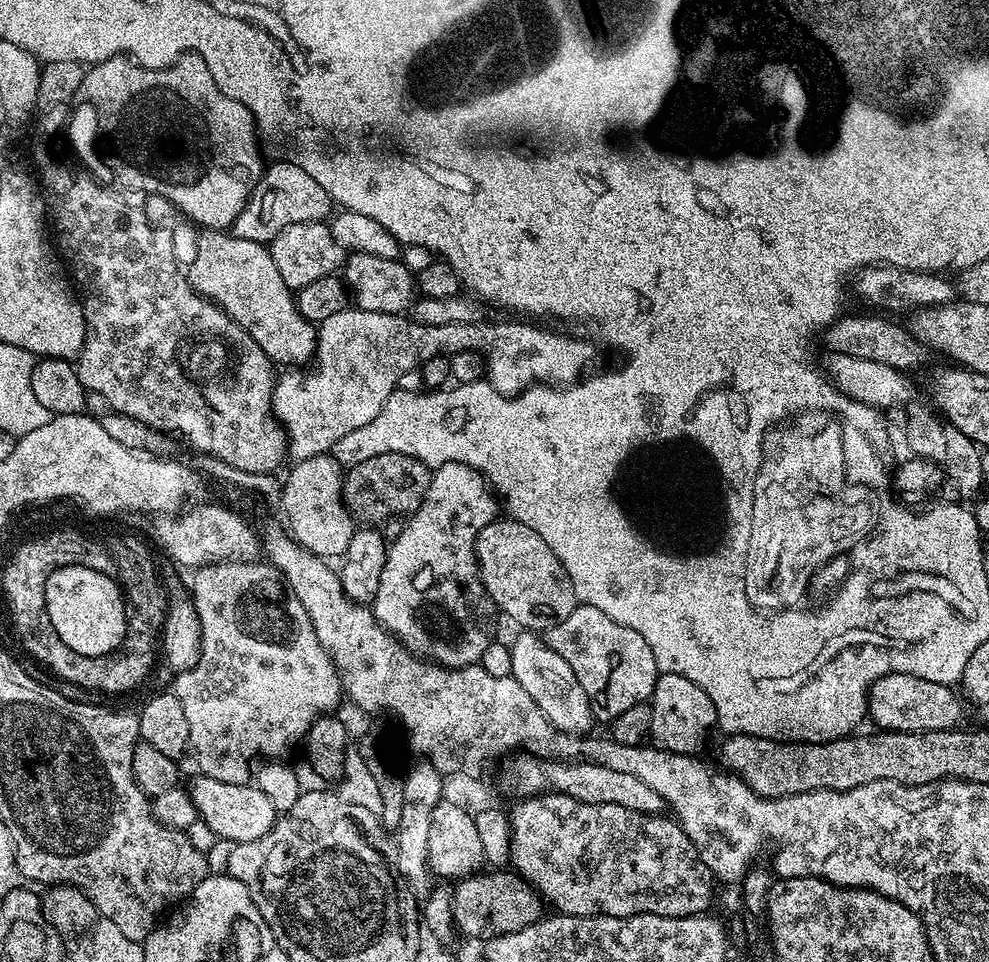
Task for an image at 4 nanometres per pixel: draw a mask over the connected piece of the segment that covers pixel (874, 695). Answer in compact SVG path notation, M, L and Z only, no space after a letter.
M892 672L871 685L868 711L871 719L876 719L879 727L889 732L946 732L955 729L964 716L961 697L952 691L949 685L918 678L911 672Z

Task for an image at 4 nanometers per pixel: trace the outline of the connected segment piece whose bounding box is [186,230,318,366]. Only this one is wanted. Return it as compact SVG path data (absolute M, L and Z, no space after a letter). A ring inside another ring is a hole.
M204 230L199 234L196 257L186 268L193 289L220 305L229 321L233 325L241 324L248 331L247 339L257 344L277 365L307 365L316 354L318 328L299 312L297 297L283 281L269 249L220 230Z

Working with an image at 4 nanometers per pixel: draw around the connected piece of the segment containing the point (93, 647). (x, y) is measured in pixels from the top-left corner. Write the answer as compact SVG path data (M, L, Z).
M65 565L51 572L45 586L45 606L48 610L50 621L62 638L63 642L72 650L83 656L111 657L115 648L119 649L124 642L124 633L128 631L128 616L124 593L119 583L111 575L99 573L82 565Z

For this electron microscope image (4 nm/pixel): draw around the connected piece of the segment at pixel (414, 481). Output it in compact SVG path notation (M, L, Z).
M378 454L378 458L366 458L366 462L353 464L347 469L344 480L344 499L349 509L364 508L371 502L372 496L380 500L384 508L392 512L411 514L426 498L426 490L430 490L433 469L406 454Z

